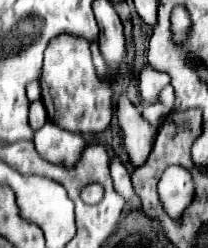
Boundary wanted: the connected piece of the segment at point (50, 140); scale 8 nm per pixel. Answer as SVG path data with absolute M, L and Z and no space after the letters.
M51 121L35 131L35 147L39 155L51 163L75 163L75 159L79 159L79 151L83 151L85 145L87 141L81 135L65 131Z

